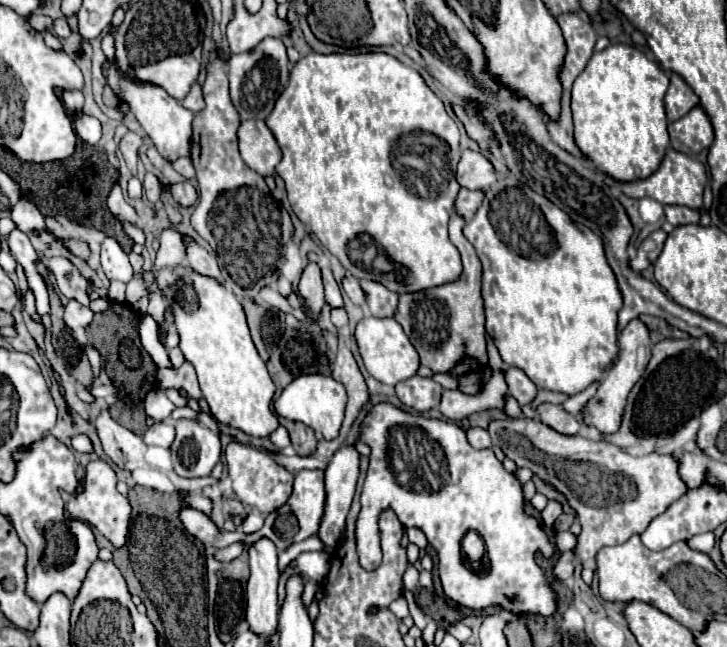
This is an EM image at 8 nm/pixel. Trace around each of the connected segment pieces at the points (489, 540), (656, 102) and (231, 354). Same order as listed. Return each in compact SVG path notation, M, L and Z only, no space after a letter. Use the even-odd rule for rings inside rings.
M380 403L368 413L362 425L362 439L372 447L370 467L362 491L362 511L356 525L358 557L366 571L372 571L380 565L376 521L380 511L390 507L404 527L420 527L426 533L428 543L438 553L438 575L442 589L458 605L470 609L500 605L516 615L534 613L550 617L556 613L556 593L550 587L546 571L534 561L538 549L544 549L544 557L552 559L556 551L554 543L542 529L540 521L526 515L520 481L502 467L492 449L474 449L468 443L466 433L454 423L410 415L390 403ZM400 427L420 427L444 449L444 457L448 461L448 481L440 491L416 493L412 489L404 489L396 477L388 473L388 437L392 429ZM470 529L478 531L486 543L488 571L484 573L472 571L470 565L464 565L466 561L460 541Z
M610 45L604 51L592 55L586 69L576 77L572 85L572 119L574 141L596 171L612 177L614 181L628 183L646 179L658 169L668 147L668 121L664 113L666 89L666 71L662 71L654 59L648 59L640 49L632 45Z
M182 267L160 269L156 279L158 289L170 299L180 333L180 349L186 361L194 365L200 389L216 421L252 437L268 437L280 425L272 411L274 383L252 343L246 315L236 295L216 279L188 273Z

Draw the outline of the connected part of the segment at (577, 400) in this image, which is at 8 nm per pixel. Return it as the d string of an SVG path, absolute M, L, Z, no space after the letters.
M598 383L590 385L586 391L582 391L582 393L578 393L578 395L568 397L568 401L564 401L564 405L562 405L562 407L564 407L568 413L572 413L572 415L580 413L582 405L584 405L584 403L588 403L588 399L590 399L590 397L596 393L596 387L598 387Z

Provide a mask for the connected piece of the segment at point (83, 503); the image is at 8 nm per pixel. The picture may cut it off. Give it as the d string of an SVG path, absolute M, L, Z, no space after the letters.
M90 461L86 465L86 483L84 483L84 491L82 495L76 497L68 497L66 501L66 513L72 519L82 519L88 521L90 525L94 525L106 539L112 541L114 547L124 547L126 537L128 537L128 529L130 529L130 519L132 519L132 509L126 497L122 497L116 491L116 473L114 469L106 463L106 461Z

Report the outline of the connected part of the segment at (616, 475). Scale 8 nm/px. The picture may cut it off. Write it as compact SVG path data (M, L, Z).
M528 417L490 421L488 433L508 459L518 467L532 469L532 473L568 497L582 525L576 547L576 561L580 563L594 557L604 545L618 545L634 533L642 533L650 519L688 491L678 477L678 461L672 455L632 457L612 443L560 435L542 421Z

